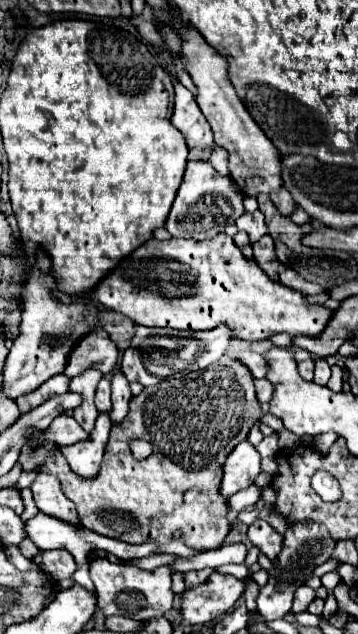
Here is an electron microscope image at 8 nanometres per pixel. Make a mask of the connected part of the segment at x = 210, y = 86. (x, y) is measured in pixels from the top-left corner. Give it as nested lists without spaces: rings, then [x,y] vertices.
[[[186,24],[180,30],[180,34],[184,38],[184,48],[182,48],[184,60],[182,60],[182,64],[188,70],[188,74],[192,76],[194,84],[198,86],[198,98],[196,98],[196,102],[198,102],[202,114],[206,116],[206,120],[212,126],[214,142],[218,146],[222,146],[224,150],[228,150],[228,154],[230,154],[230,158],[228,158],[230,178],[248,196],[268,194],[272,198],[272,202],[276,204],[276,208],[284,216],[290,216],[292,210],[296,208],[296,204],[294,204],[292,196],[288,196],[288,190],[282,184],[282,176],[280,176],[280,152],[264,136],[264,132],[252,120],[252,116],[248,116],[248,110],[244,108],[244,104],[240,102],[240,98],[236,96],[236,92],[234,92],[234,88],[232,88],[230,80],[228,80],[228,74],[226,74],[224,58],[216,50],[212,50],[212,46],[208,46],[206,40],[190,24]]]

